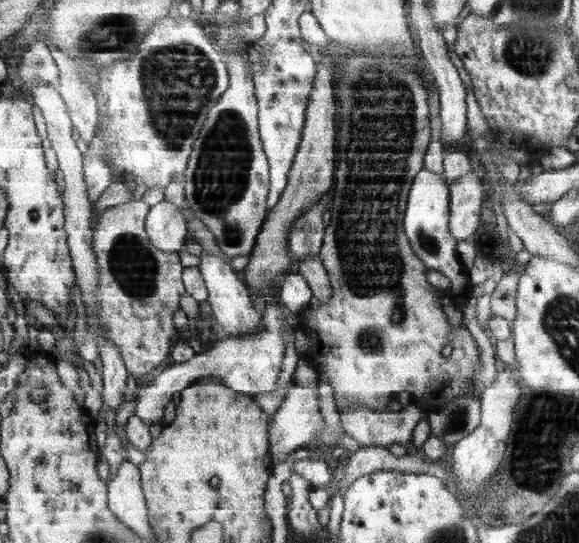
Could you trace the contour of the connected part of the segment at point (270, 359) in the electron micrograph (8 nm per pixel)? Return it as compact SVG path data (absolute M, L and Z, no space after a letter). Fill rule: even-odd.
M273 299L265 301L264 307L263 324L261 324L263 330L259 334L232 337L227 335L225 340L211 344L208 352L197 351L191 361L172 362L148 387L139 389L136 396L138 406L136 415L150 428L164 417L172 394L182 393L205 377L217 377L233 390L251 397L262 392L274 391L285 350L281 327L289 325L291 329L296 330L300 320L296 313L289 312L284 316L284 312L277 303L273 302ZM280 316L284 316L284 319Z

